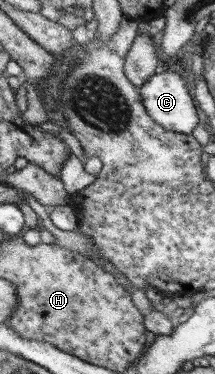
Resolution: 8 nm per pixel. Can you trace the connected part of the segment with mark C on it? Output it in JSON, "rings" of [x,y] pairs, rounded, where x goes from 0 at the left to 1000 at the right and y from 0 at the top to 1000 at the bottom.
{"rings":[[[795,184],[753,195],[716,195],[642,235],[642,246],[674,299],[702,313],[702,321],[721,324],[721,332],[814,356],[884,358],[926,329],[916,291],[898,281],[879,238],[860,230],[860,217],[833,203],[833,195],[805,193]]]}

